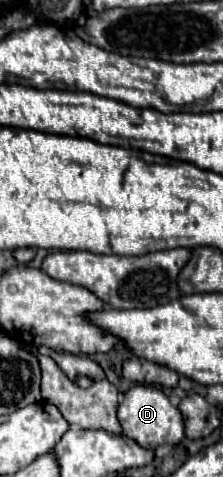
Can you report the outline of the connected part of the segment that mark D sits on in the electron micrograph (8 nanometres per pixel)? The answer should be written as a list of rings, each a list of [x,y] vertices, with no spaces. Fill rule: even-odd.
[[[152,385],[130,387],[118,407],[118,419],[124,429],[122,433],[146,449],[156,449],[160,445],[176,445],[184,437],[184,423],[180,411],[170,405],[168,397],[160,389]]]

